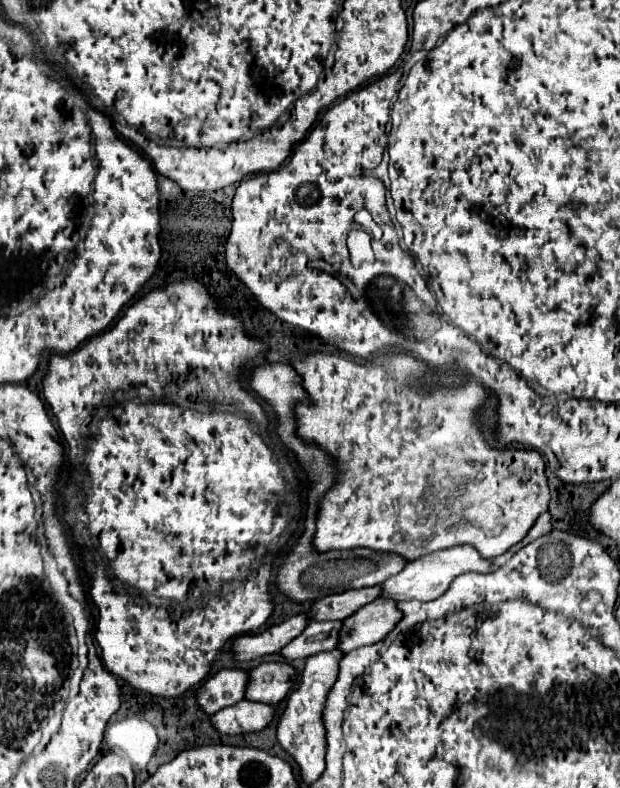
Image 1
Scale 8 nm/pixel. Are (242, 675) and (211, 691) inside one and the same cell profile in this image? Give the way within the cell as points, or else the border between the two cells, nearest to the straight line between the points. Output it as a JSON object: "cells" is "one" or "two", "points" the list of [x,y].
{"cells":"one","points":[[225,675]]}

